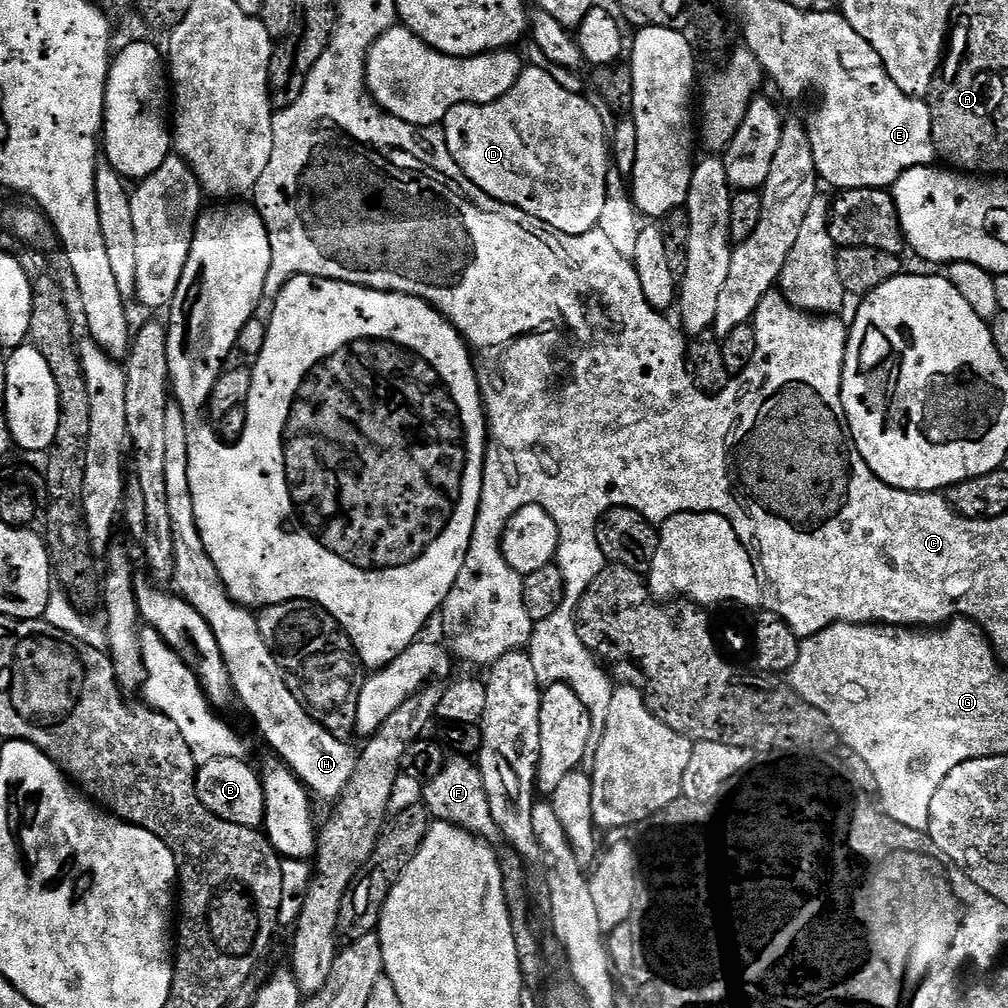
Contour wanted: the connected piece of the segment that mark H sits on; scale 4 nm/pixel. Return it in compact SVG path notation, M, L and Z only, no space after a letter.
M174 402L169 403L166 410L166 494L168 496L167 508L170 510L171 529L174 534L174 558L176 562L176 576L174 588L179 595L188 601L210 626L214 638L218 642L218 650L222 650L222 658L226 662L226 670L230 674L232 691L235 699L252 715L258 731L264 735L264 740L277 752L279 759L288 765L288 769L296 775L301 784L308 789L313 797L321 796L324 800L335 802L346 790L350 778L356 769L356 756L348 749L349 745L343 740L334 738L319 722L315 715L306 711L300 705L300 699L292 691L284 671L276 655L266 646L260 633L260 621L244 605L236 603L230 598L214 562L210 562L210 554L206 546L202 546L202 534L198 530L198 522L194 518L194 498L190 494L190 454L188 453L188 431L182 410Z

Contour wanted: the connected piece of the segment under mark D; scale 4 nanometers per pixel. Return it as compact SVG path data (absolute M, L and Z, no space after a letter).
M525 67L521 71L519 78L514 82L514 86L510 86L510 90L506 90L506 94L502 94L502 98L498 98L494 102L454 106L444 115L442 121L444 137L454 162L458 162L462 174L466 174L466 178L470 178L470 182L474 182L474 186L478 186L478 190L482 190L490 198L500 200L504 204L514 206L518 210L538 218L546 226L553 228L555 232L564 232L567 236L581 236L599 225L602 218L602 206L606 206L606 178L610 167L610 132L609 129L602 126L600 112L594 110L594 106L590 106L587 95L582 94L582 96L579 96L578 93L571 92L568 88L563 88L547 72L549 69L547 67L544 68Z

